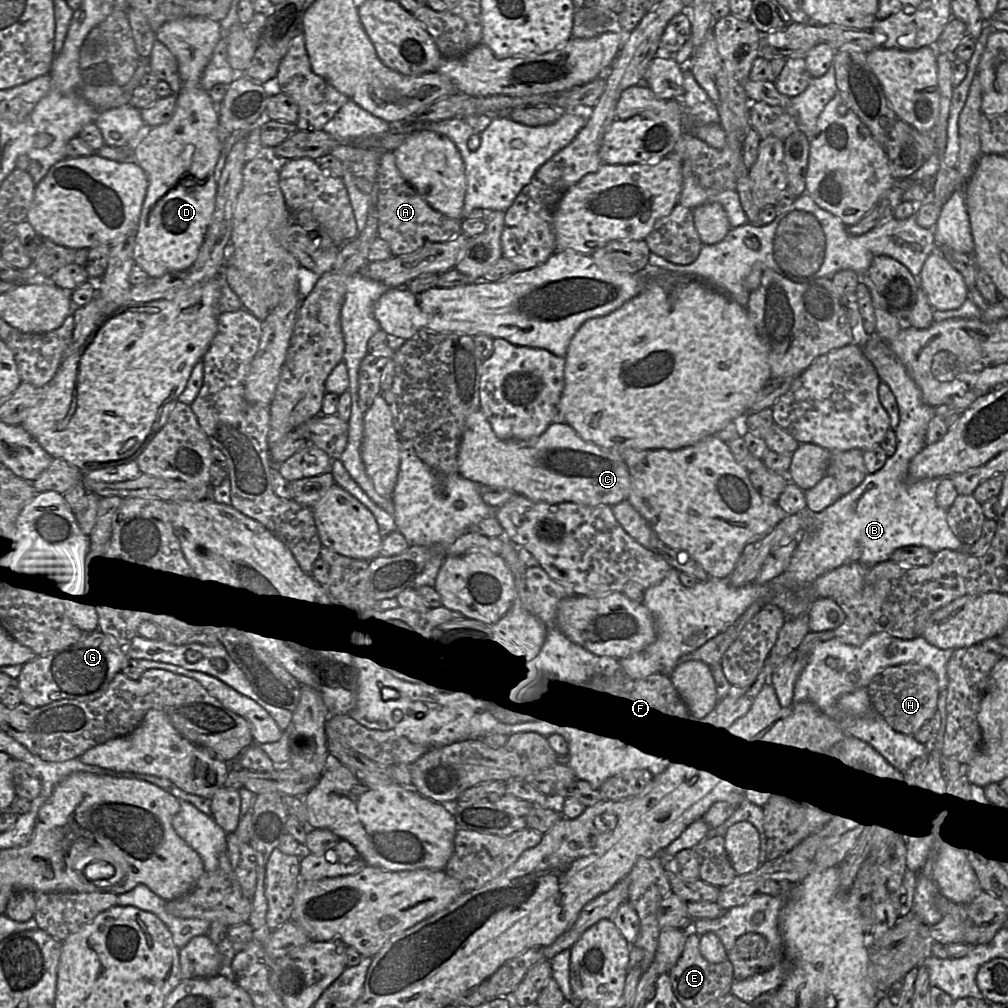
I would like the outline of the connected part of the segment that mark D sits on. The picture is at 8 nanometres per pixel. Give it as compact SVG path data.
M186 17L168 21L156 32L156 38L177 59L181 90L177 94L172 119L166 124L152 127L134 151L135 162L145 171L149 182L137 227L134 261L151 278L160 277L167 272L185 270L195 262L215 209L218 189L215 168L222 153L222 142L219 139L218 107L211 100L208 91L203 89L201 78L222 37L221 23L206 17Z

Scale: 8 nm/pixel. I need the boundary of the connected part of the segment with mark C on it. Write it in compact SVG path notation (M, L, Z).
M481 409L468 416L459 444L458 473L483 487L500 487L534 502L559 504L571 502L586 506L614 506L627 499L630 491L629 470L617 450L608 450L583 440L563 420L549 425L540 436L530 440L502 440L497 437Z

